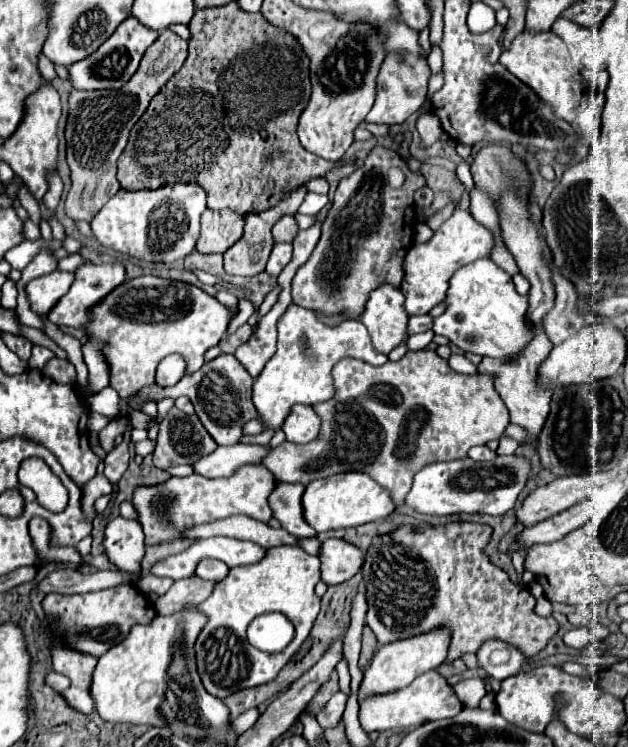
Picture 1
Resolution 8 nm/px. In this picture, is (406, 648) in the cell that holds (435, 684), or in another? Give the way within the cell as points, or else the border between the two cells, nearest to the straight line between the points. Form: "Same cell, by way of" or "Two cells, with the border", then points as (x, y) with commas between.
Two cells, with the border (360, 701), (364, 698), (370, 698), (371, 695), (390, 694), (393, 691), (403, 690), (413, 682), (415, 677), (427, 671), (435, 670)

